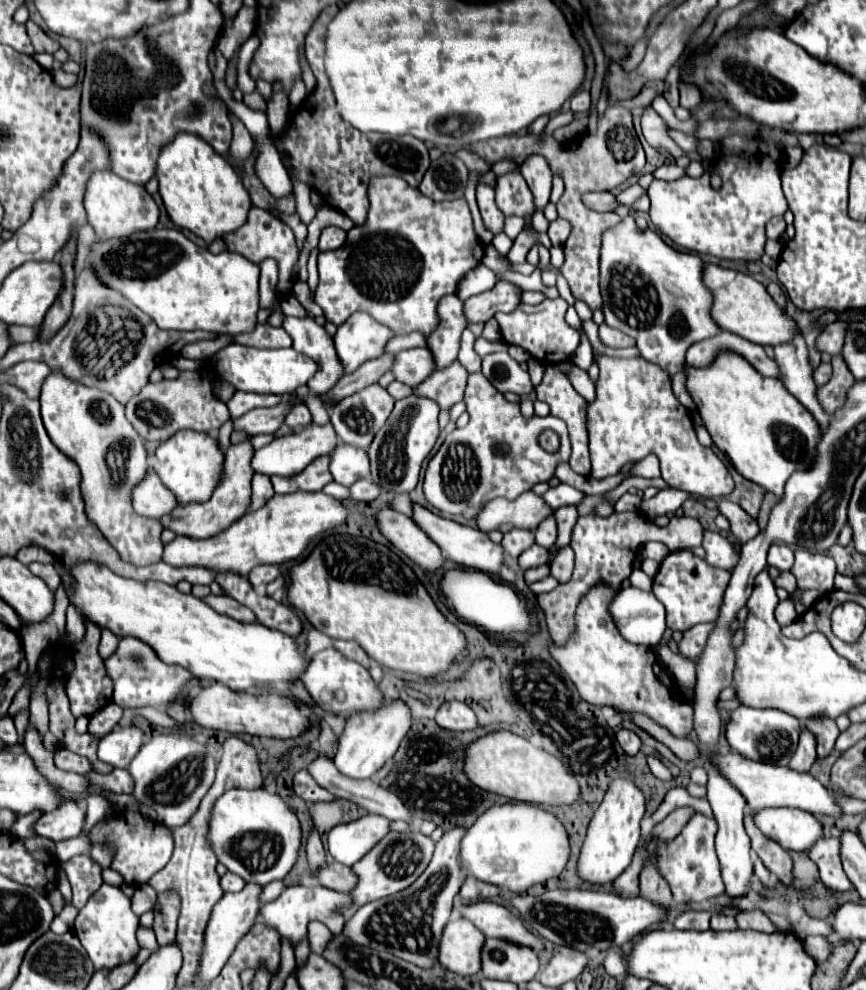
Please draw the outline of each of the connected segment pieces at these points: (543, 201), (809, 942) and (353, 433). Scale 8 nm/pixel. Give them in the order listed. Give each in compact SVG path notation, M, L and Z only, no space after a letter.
M531 154L521 166L519 172L523 174L525 182L529 184L533 198L535 198L535 210L543 210L549 204L549 192L551 192L551 168L547 158L541 154Z
M823 936L803 938L803 946L805 946L807 954L809 954L817 964L823 962L823 960L829 956L829 952L831 952L831 944L829 944L827 938L823 938Z
M373 384L373 386L367 386L365 390L353 394L353 396L347 396L343 398L341 402L337 402L331 410L329 410L329 416L331 416L331 424L339 436L341 442L345 444L351 444L351 446L357 446L357 448L369 448L369 442L373 442L377 430L385 424L385 420L389 418L391 410L393 410L393 396L379 384Z

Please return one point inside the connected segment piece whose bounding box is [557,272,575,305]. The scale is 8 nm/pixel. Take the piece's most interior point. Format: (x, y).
(562, 286)

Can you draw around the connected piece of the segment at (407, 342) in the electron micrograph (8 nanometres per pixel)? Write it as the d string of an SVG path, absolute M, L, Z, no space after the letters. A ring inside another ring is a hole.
M403 334L403 336L395 336L385 352L393 352L393 354L399 354L401 350L409 350L409 348L417 348L417 346L427 346L427 338L425 334Z

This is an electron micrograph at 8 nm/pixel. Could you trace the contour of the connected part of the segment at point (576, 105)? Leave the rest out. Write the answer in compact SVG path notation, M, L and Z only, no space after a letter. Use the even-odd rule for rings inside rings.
M579 90L579 92L575 92L575 94L571 96L571 110L573 110L573 112L587 112L587 110L589 110L589 102L591 102L589 92Z

